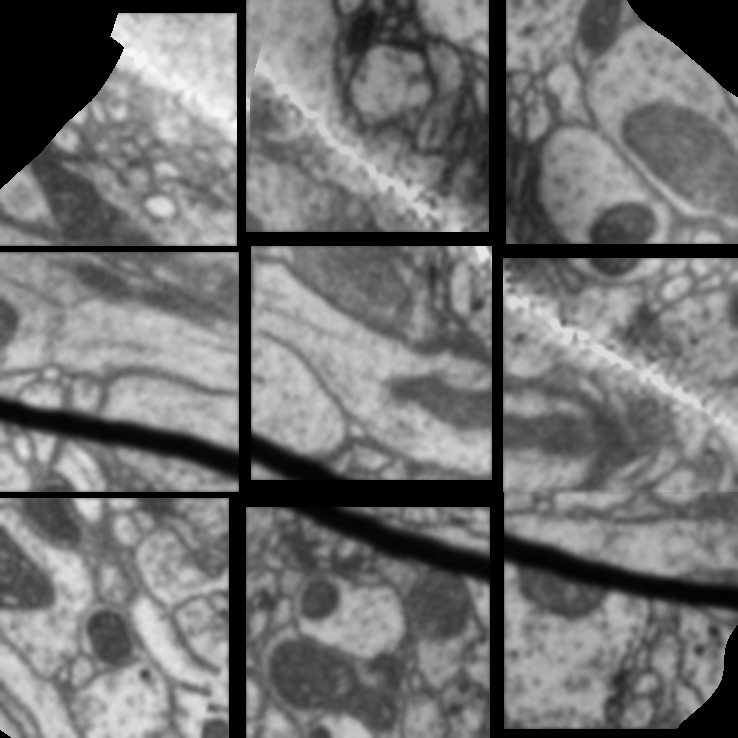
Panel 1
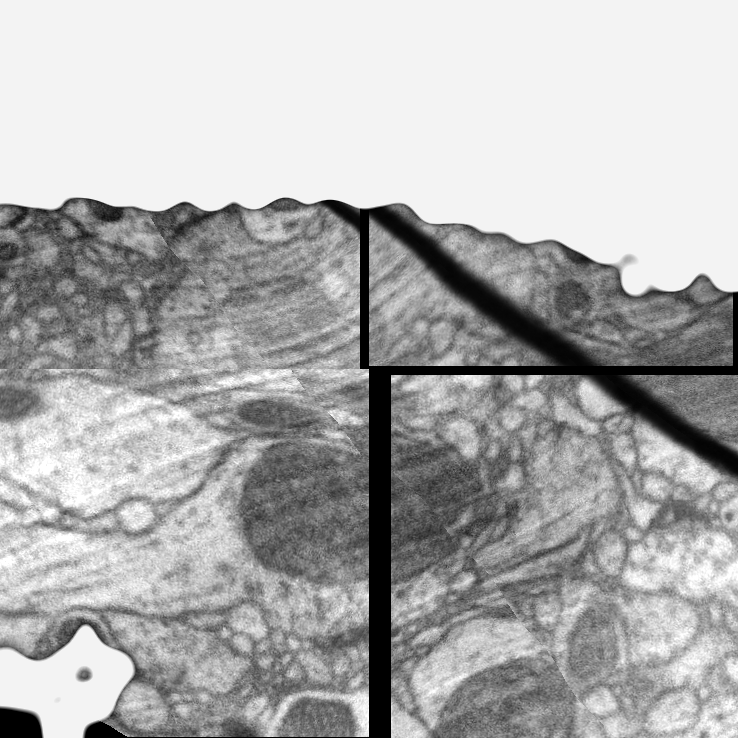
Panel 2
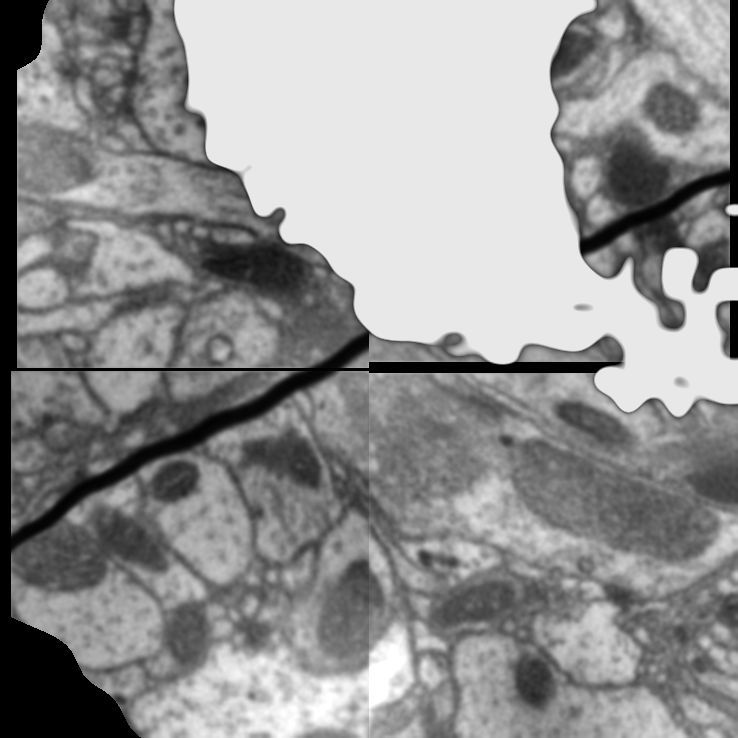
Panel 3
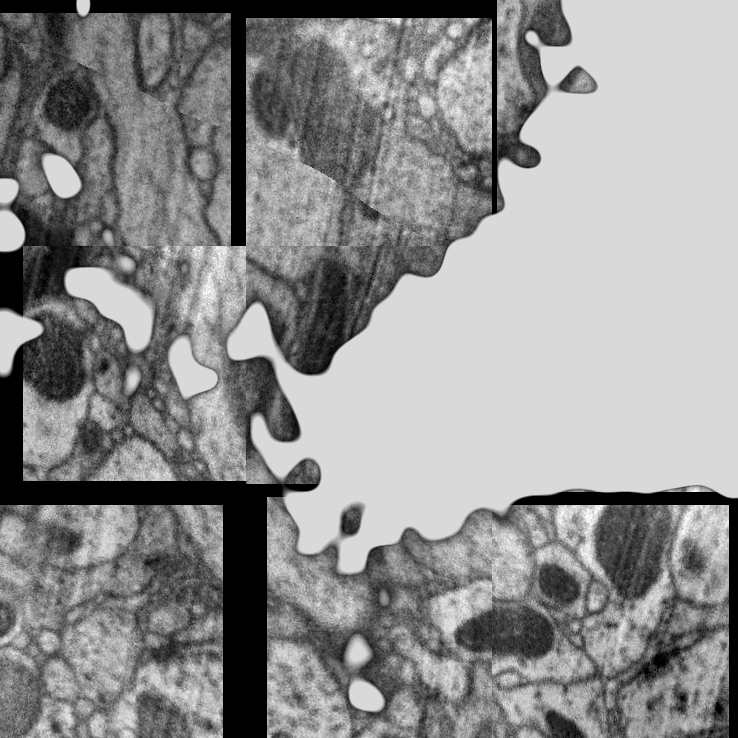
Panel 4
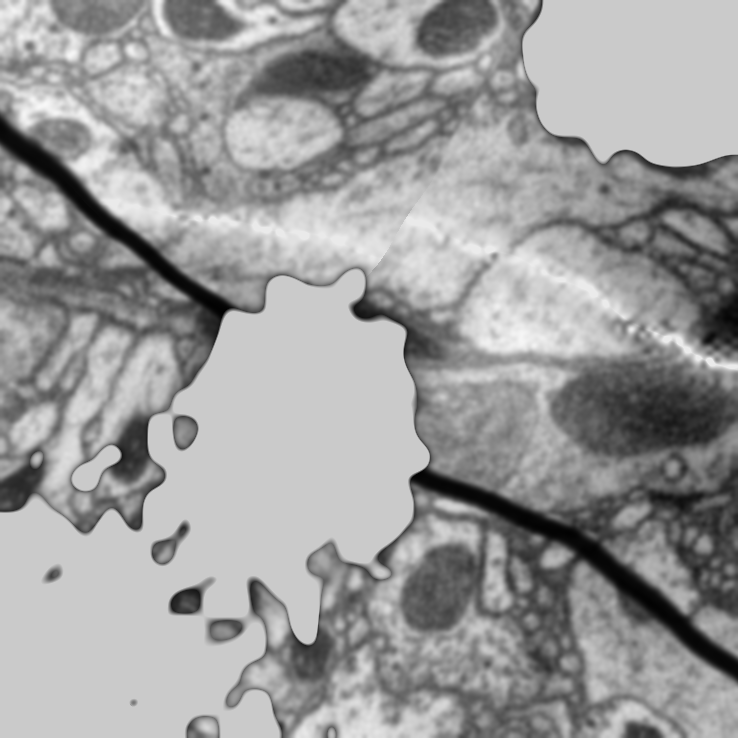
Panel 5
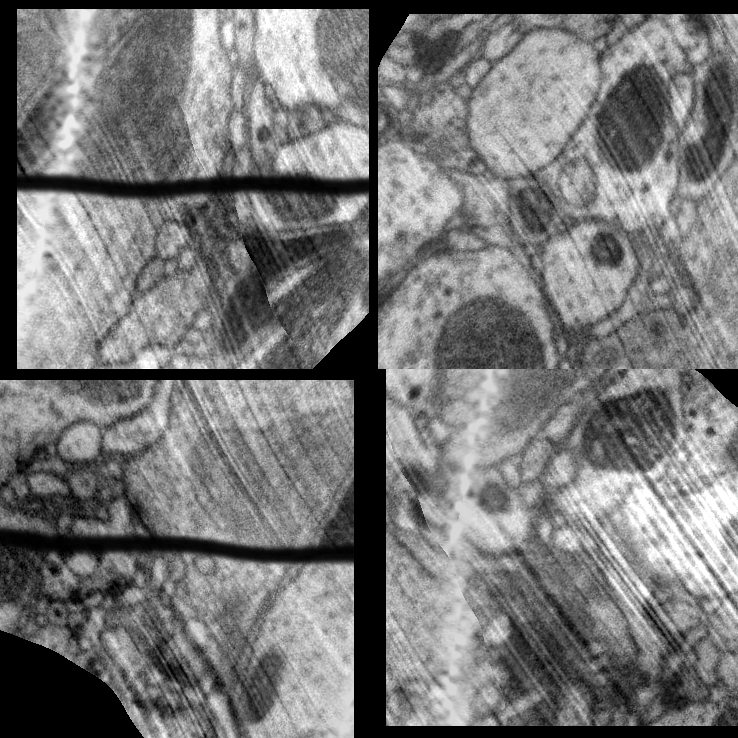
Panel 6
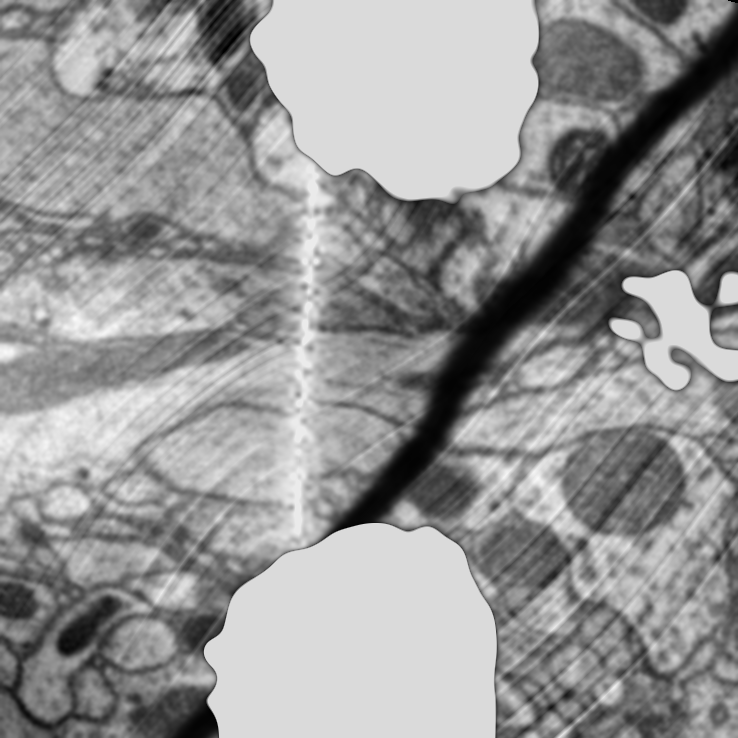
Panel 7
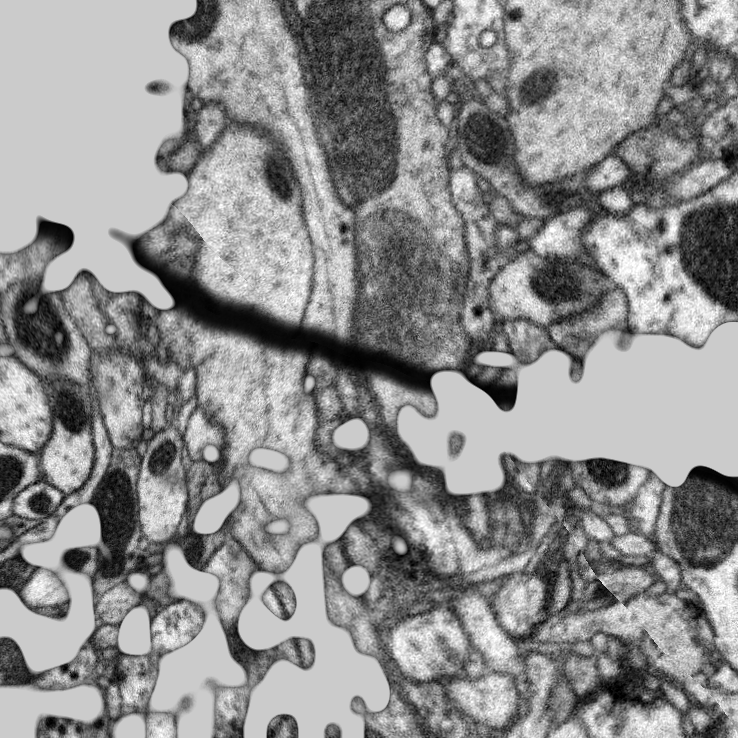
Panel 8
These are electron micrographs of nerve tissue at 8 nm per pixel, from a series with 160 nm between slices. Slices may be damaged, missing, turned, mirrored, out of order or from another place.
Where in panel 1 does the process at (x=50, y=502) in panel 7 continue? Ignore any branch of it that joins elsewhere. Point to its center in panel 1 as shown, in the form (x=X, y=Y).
(x=44, y=400)

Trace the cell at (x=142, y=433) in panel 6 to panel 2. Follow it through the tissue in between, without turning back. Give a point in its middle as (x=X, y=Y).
(x=264, y=223)

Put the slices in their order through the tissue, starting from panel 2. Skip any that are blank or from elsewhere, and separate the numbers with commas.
2, 6, 4, 5, 3, 8, 1, 7

